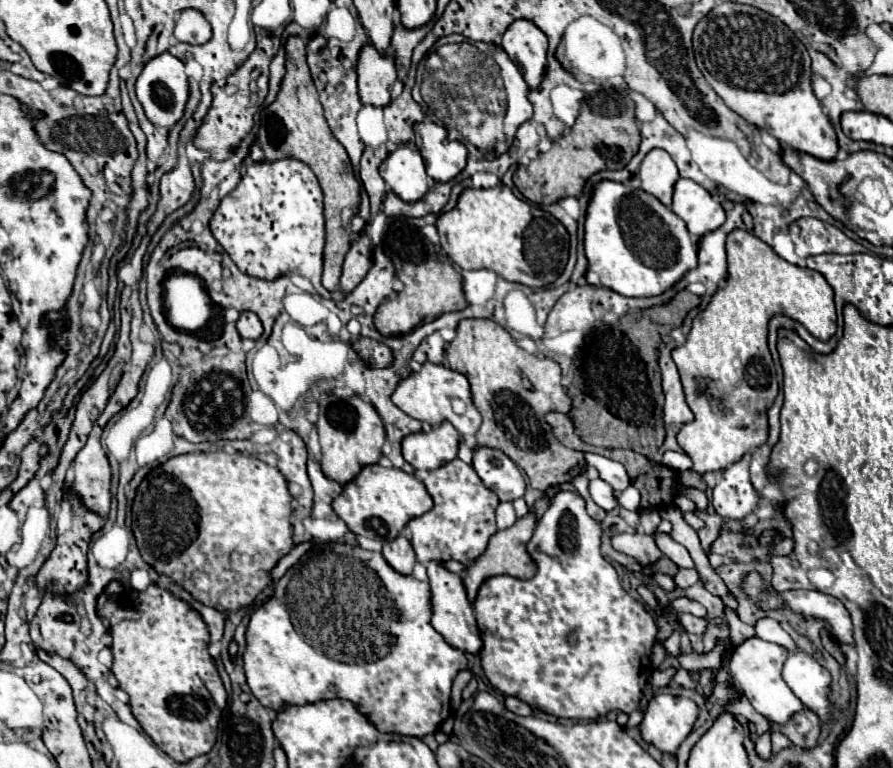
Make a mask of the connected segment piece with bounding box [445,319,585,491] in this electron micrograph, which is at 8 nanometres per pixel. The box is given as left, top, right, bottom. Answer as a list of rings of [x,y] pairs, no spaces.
[[[463,319],[457,325],[455,339],[451,343],[447,343],[445,353],[447,353],[449,367],[453,371],[463,373],[469,379],[473,403],[479,409],[479,413],[483,415],[483,425],[477,433],[479,445],[497,447],[497,449],[505,451],[517,463],[517,467],[527,473],[531,485],[539,491],[545,491],[549,487],[557,487],[563,481],[571,481],[573,477],[577,477],[583,471],[583,467],[585,467],[583,453],[569,451],[567,447],[563,447],[553,437],[551,427],[543,421],[543,417],[549,411],[567,413],[571,409],[571,399],[567,397],[565,387],[561,385],[561,369],[551,357],[527,353],[525,349],[521,349],[513,341],[513,337],[509,335],[507,329],[503,329],[501,325],[497,325],[491,319]]]

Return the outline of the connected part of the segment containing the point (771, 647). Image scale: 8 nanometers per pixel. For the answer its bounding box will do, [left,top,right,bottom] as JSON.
[727,637,805,725]

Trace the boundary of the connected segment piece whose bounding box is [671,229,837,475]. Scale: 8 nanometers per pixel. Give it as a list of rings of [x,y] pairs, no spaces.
[[[731,231],[727,235],[727,279],[725,285],[715,291],[709,305],[693,319],[693,327],[681,347],[675,347],[671,357],[679,369],[683,393],[695,419],[685,423],[677,435],[679,447],[693,461],[693,471],[703,475],[709,471],[721,471],[739,461],[749,449],[755,449],[767,441],[767,415],[765,411],[777,397],[777,377],[773,359],[767,347],[767,325],[775,313],[783,313],[807,327],[817,339],[827,341],[837,329],[837,313],[833,303],[831,285],[823,281],[821,273],[813,269],[791,265],[783,261],[767,243],[759,241],[749,231]]]

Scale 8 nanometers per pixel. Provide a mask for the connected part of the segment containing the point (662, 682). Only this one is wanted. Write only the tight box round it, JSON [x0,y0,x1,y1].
[650,669,675,687]

